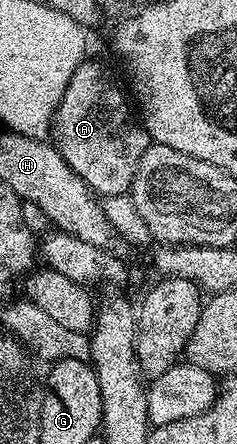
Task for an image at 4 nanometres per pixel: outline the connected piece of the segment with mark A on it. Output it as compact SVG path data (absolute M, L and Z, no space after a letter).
M83 61L77 72L73 72L73 80L69 80L69 88L65 88L65 96L51 124L49 138L65 164L98 195L127 194L149 139L125 90L123 95L122 88L91 61Z

